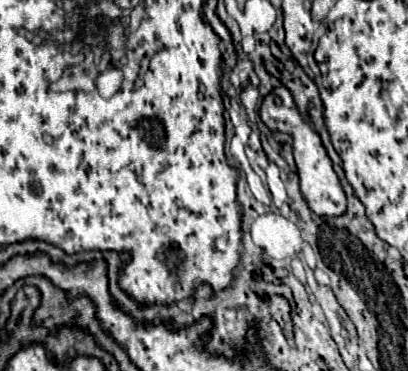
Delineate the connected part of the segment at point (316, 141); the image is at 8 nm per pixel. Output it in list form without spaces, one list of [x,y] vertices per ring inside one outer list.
[[[276,87],[270,95],[264,97],[260,107],[260,118],[271,131],[290,133],[294,137],[294,159],[300,175],[300,189],[310,205],[310,209],[316,215],[342,215],[346,211],[346,195],[340,187],[340,181],[332,169],[332,161],[326,155],[326,149],[322,147],[322,141],[318,133],[312,129],[306,115],[300,115],[290,91],[284,87]]]

